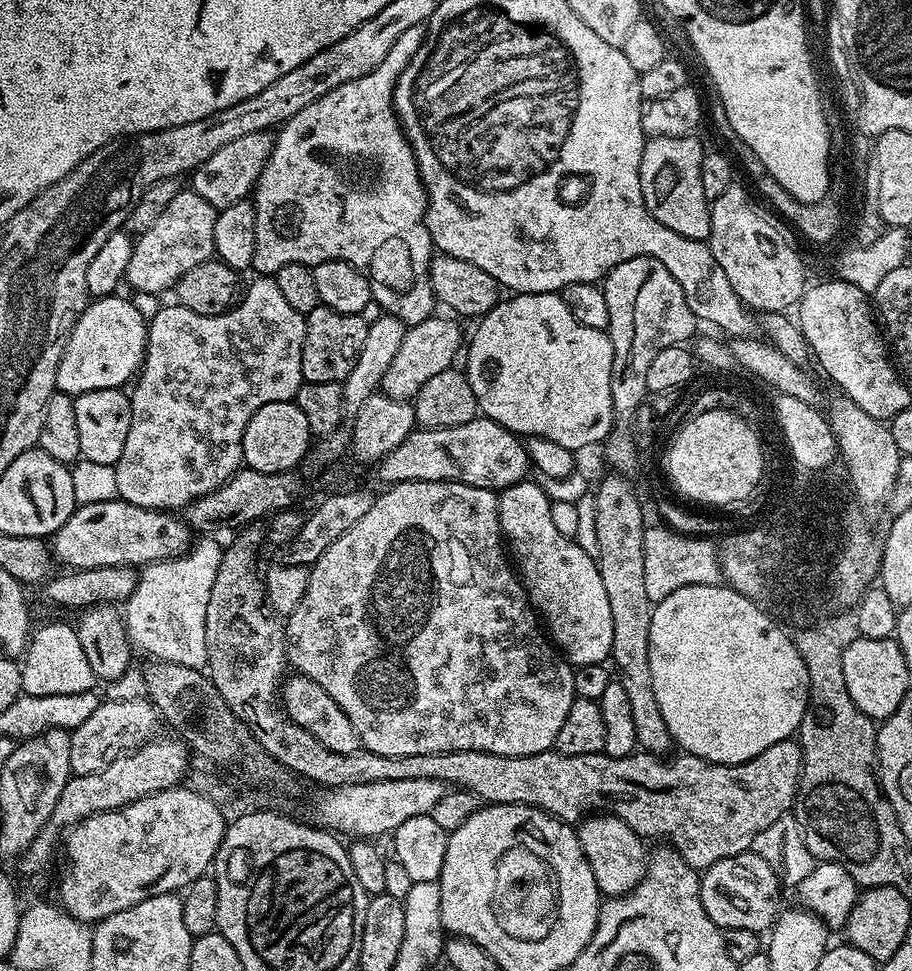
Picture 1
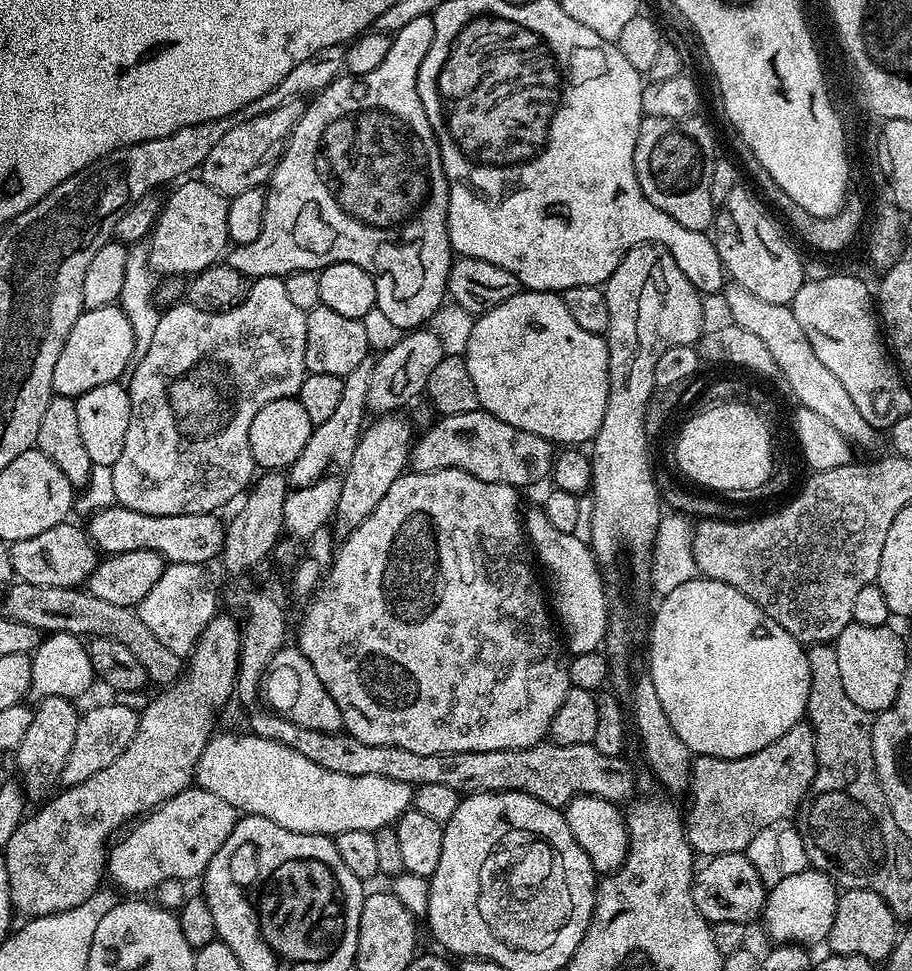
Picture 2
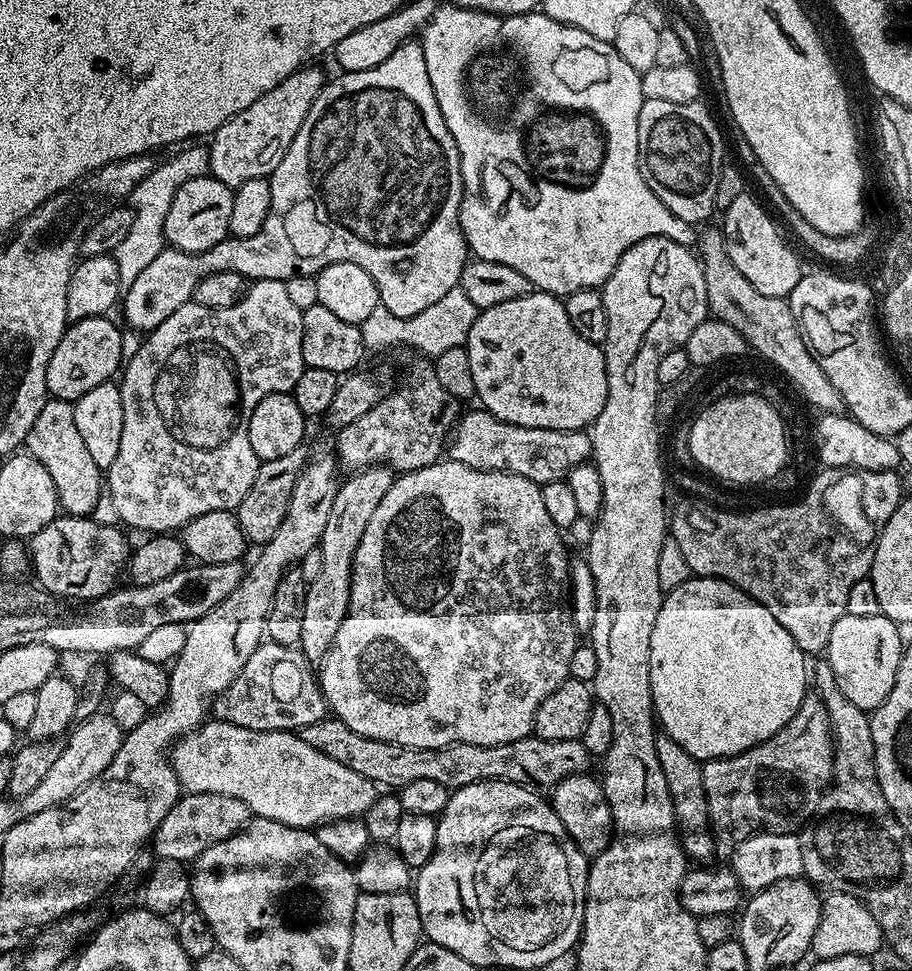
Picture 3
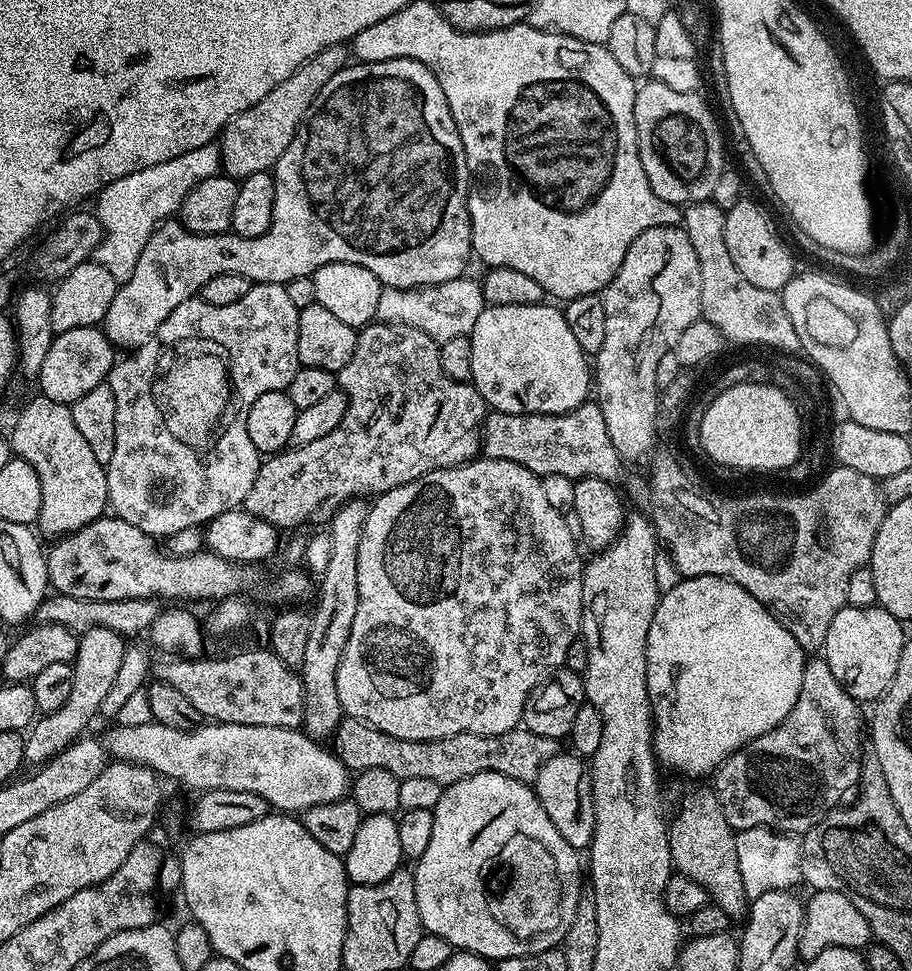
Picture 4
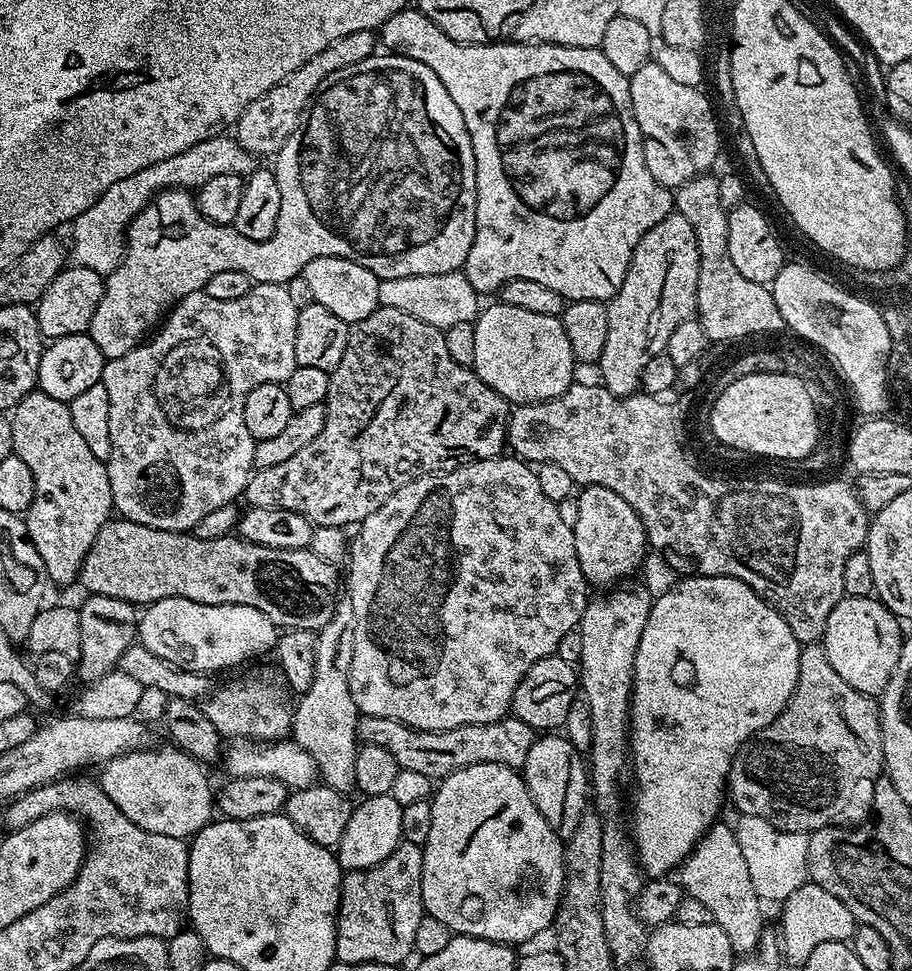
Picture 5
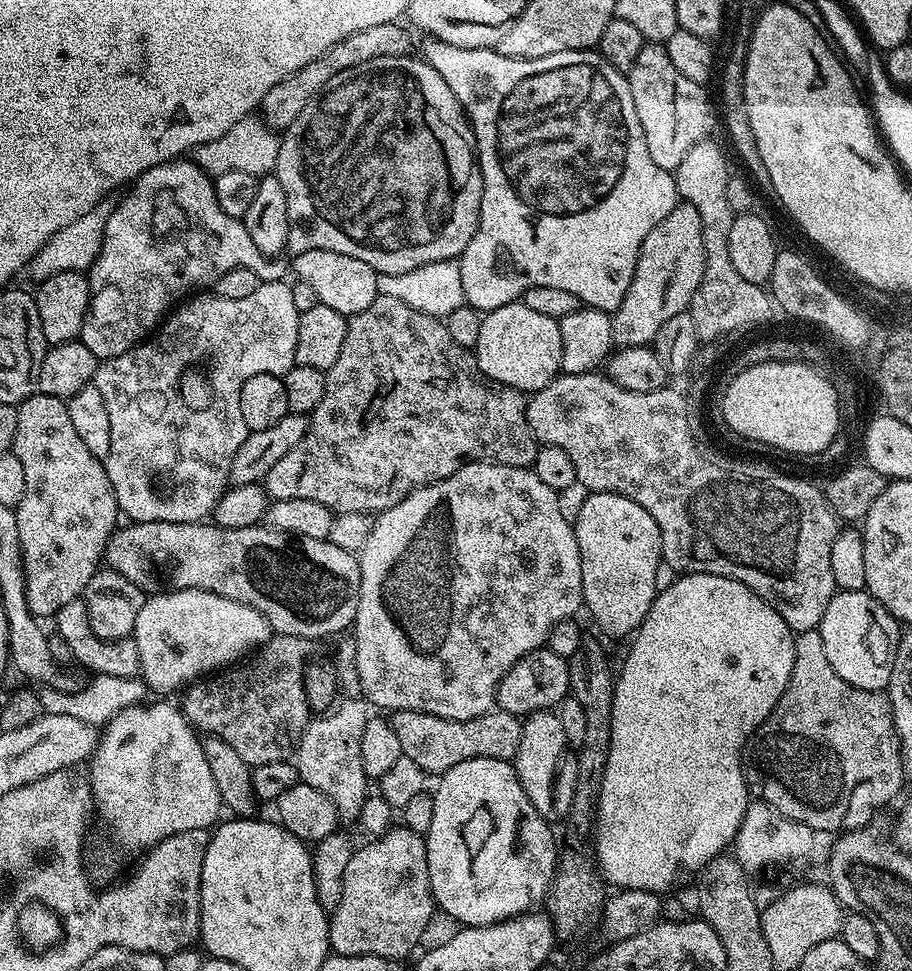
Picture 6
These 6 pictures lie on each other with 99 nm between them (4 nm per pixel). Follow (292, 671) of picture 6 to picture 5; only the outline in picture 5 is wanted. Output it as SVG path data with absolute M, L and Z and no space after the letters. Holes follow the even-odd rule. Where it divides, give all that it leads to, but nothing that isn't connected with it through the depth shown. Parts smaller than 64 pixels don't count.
M272 662L262 665L261 668L251 668L247 669L249 672L245 676L240 676L237 680L222 685L221 688L213 687L209 691L202 701L206 718L210 718L210 722L214 722L214 726L220 732L221 737L235 738L240 742L275 742L291 737L294 704L291 699L288 701L290 689L284 673Z

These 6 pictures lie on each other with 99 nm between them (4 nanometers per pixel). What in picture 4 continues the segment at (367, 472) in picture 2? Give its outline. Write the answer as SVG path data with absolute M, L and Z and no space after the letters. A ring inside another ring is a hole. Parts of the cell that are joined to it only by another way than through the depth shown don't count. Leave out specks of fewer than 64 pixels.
M364 498L347 500L326 524L330 538L330 562L318 577L318 591L314 596L316 609L310 612L306 658L302 658L298 669L304 684L302 728L313 738L331 737L342 719L336 675L338 662L342 662L342 654L350 638L350 626L354 626L354 614L358 614L358 546L362 542L369 507L369 501Z

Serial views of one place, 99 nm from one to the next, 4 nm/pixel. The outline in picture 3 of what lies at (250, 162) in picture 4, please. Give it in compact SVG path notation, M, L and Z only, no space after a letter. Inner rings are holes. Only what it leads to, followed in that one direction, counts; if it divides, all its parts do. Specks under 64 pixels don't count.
M316 66L299 68L294 74L282 78L274 90L266 90L258 102L250 102L246 110L234 114L234 118L212 133L207 145L211 176L218 178L218 182L226 182L226 186L233 190L242 186L242 182L250 182L250 178L271 177L286 150L290 150L290 142L294 142L298 130L302 130L302 122L306 122L306 114L310 114L310 106L325 83L326 76Z

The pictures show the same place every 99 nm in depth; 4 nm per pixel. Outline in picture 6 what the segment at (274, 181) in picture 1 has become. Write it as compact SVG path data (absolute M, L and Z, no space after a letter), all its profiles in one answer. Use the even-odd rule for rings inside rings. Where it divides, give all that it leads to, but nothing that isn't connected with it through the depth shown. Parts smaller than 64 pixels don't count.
M415 55L374 58L374 62L362 62L362 66L334 74L319 96L308 101L302 114L298 114L296 121L283 133L274 175L282 182L282 190L286 190L290 222L287 251L293 257L306 250L334 250L334 254L350 254L350 258L366 262L366 266L373 268L377 274L406 274L430 262L459 258L466 246L470 246L480 221L482 174L476 154L476 135L472 132L468 117L464 115L464 108L450 86L446 86L442 74L429 66L427 60ZM177 158L167 160L164 164L154 166L142 173L141 176L137 176L127 191L123 193L125 196L120 201L118 199L115 201L110 218L106 222L106 230L102 238L102 250L86 273L90 286L90 306L86 310L86 318L82 322L82 330L78 337L80 343L86 346L86 350L90 350L90 354L96 356L97 361L109 360L118 354L126 354L126 350L130 350L141 343L185 297L197 290L211 289L218 282L218 278L222 278L222 274L228 273L229 270L238 270L239 268L254 270L254 274L258 274L258 278L262 282L280 282L285 279L284 268L279 264L281 261L264 256L262 250L258 250L258 246L249 244L244 223L230 218L230 214L223 213L222 208L218 206L218 202L214 198L213 183L213 177L209 176L207 172L203 172L191 159Z

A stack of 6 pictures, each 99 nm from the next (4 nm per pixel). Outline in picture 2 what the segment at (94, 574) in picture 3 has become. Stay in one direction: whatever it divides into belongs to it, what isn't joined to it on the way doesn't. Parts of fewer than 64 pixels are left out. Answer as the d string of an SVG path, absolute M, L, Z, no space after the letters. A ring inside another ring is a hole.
M65 522L42 530L42 534L34 534L34 538L11 541L8 557L17 581L34 586L79 588L87 585L90 574L96 569L98 549L83 527L75 528L72 522Z

